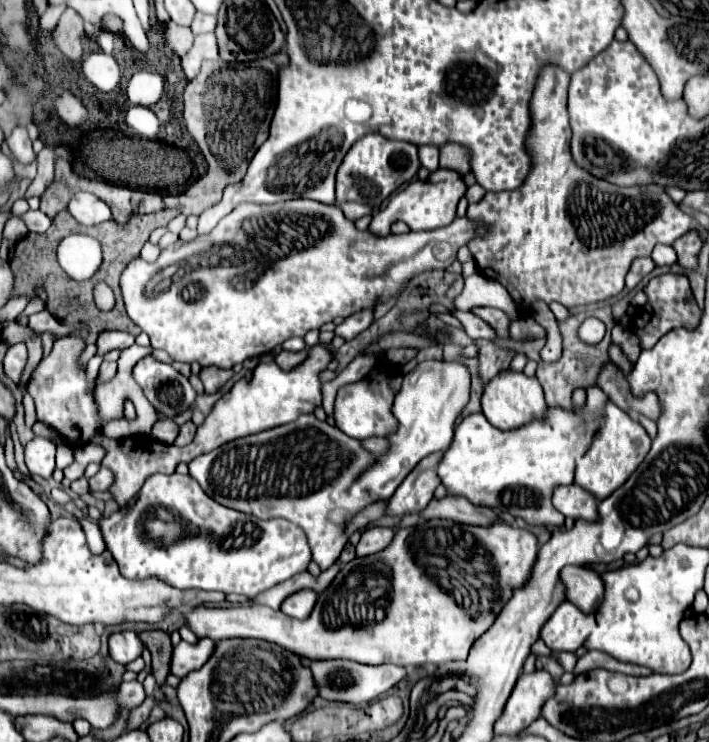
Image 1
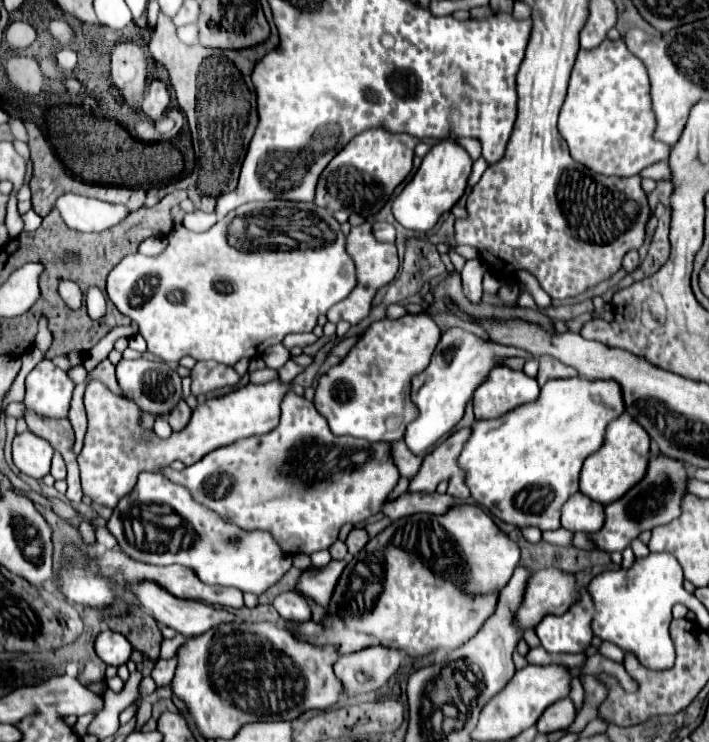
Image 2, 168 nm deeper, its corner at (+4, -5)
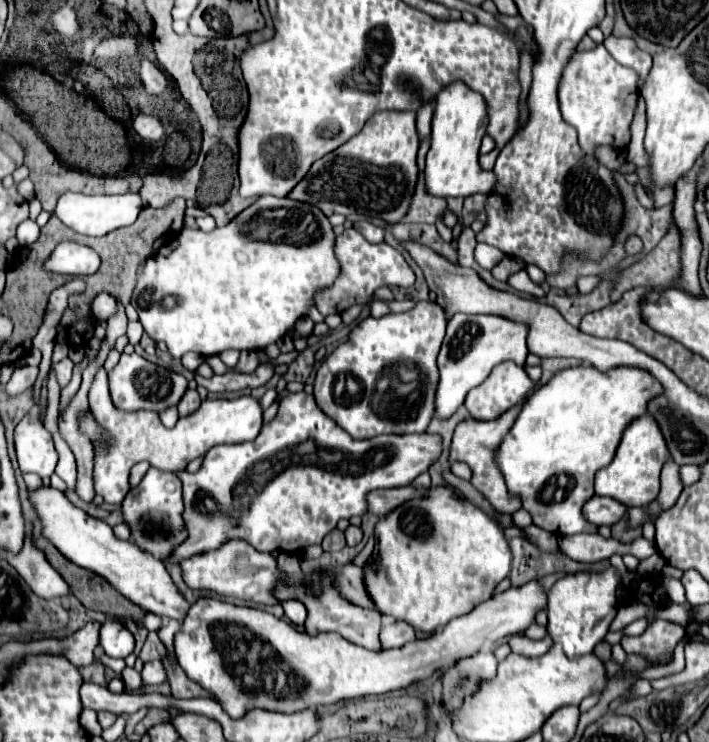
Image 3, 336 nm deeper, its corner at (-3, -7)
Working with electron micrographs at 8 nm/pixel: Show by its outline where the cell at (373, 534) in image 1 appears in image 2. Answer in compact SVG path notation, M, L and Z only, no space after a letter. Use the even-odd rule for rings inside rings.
M353 528L349 538L347 538L347 548L349 548L349 554L357 554L365 548L365 544L369 542L369 534L365 532L365 528Z

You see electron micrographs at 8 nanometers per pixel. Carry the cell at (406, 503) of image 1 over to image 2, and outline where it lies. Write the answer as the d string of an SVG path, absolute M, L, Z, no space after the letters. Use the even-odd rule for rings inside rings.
M465 428L451 434L423 458L419 472L409 482L409 492L435 492L439 482L451 482L451 496L461 502L469 500L467 486L463 484L463 472L459 472L459 466L455 464L467 440L467 432L471 430Z

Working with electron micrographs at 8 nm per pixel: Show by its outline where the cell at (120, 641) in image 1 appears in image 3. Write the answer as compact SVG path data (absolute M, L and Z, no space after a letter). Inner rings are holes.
M106 620L100 630L100 646L112 658L126 658L134 650L134 636L118 620Z

